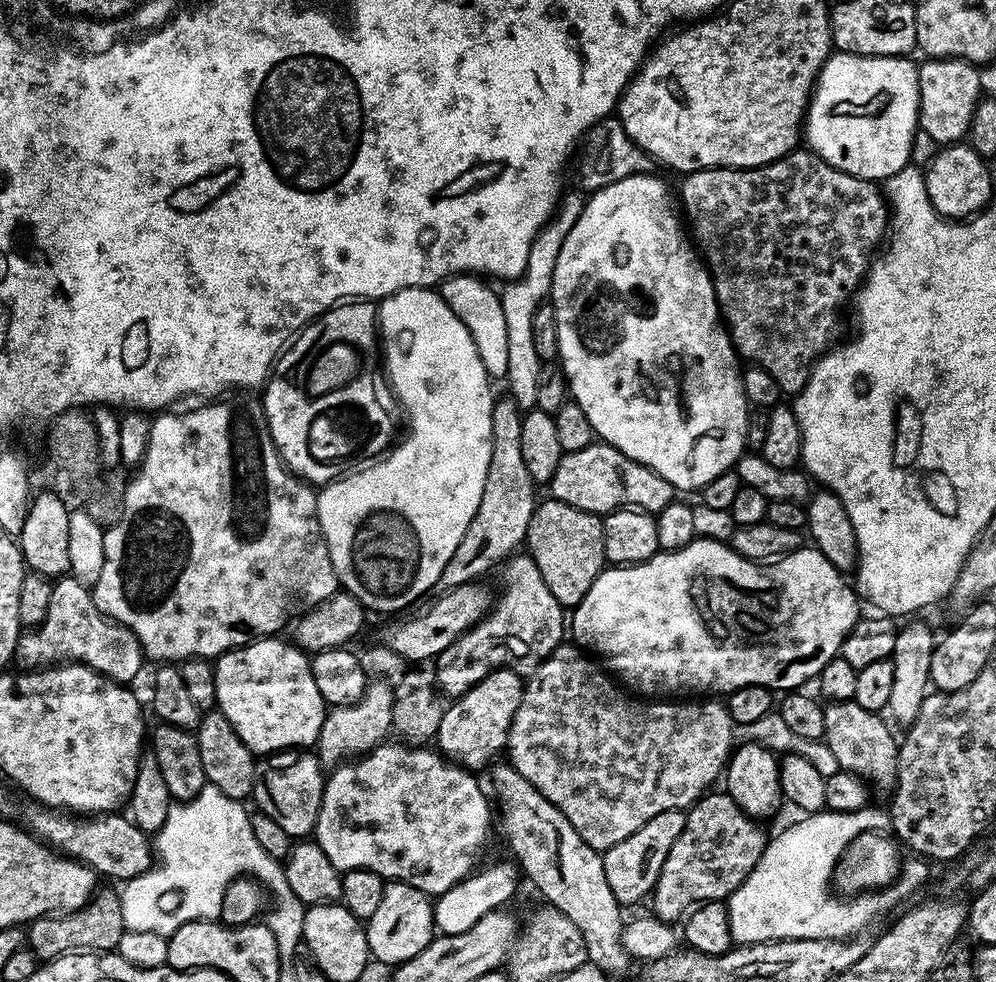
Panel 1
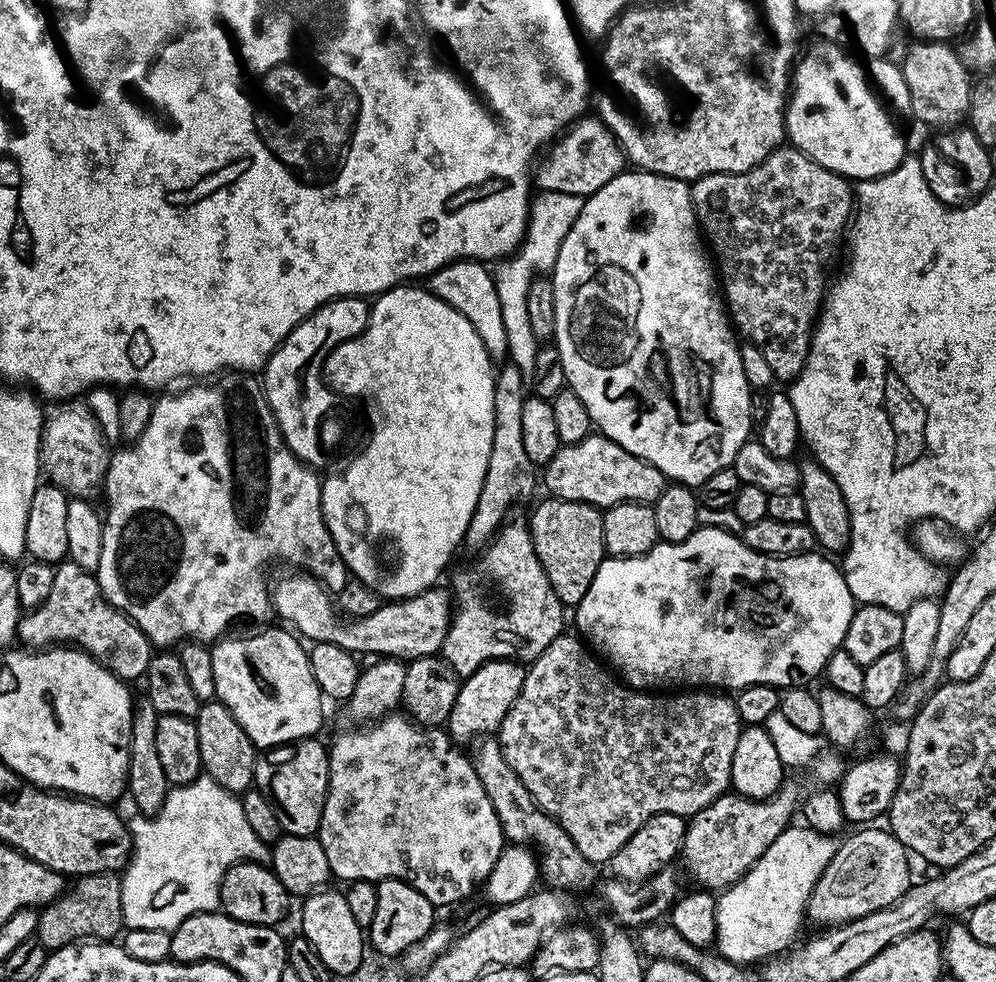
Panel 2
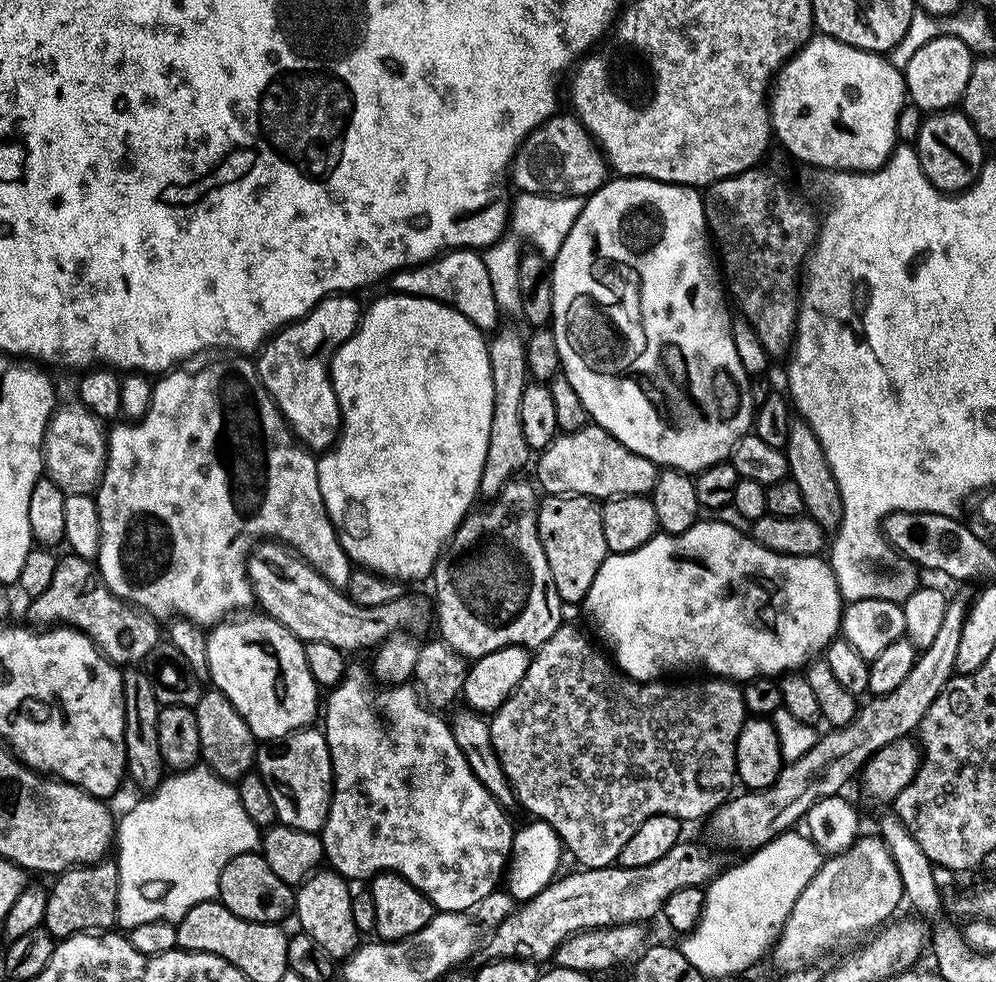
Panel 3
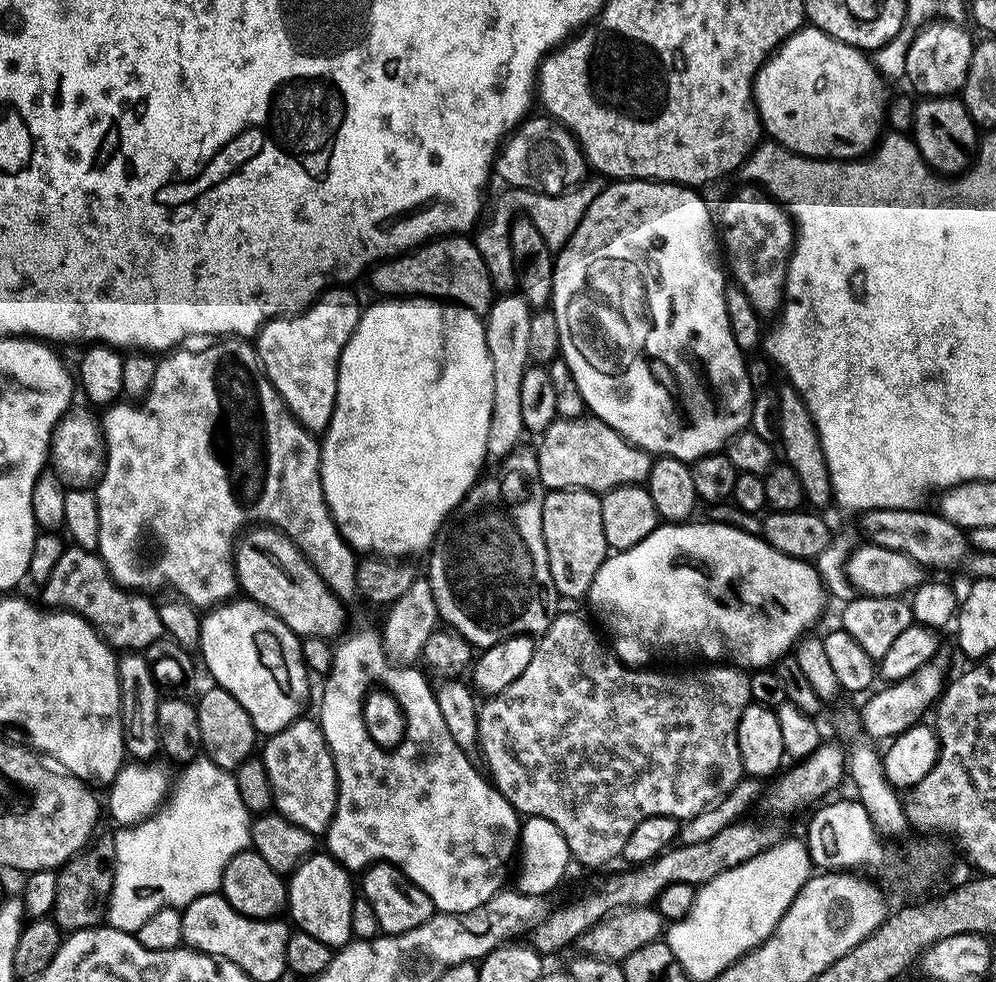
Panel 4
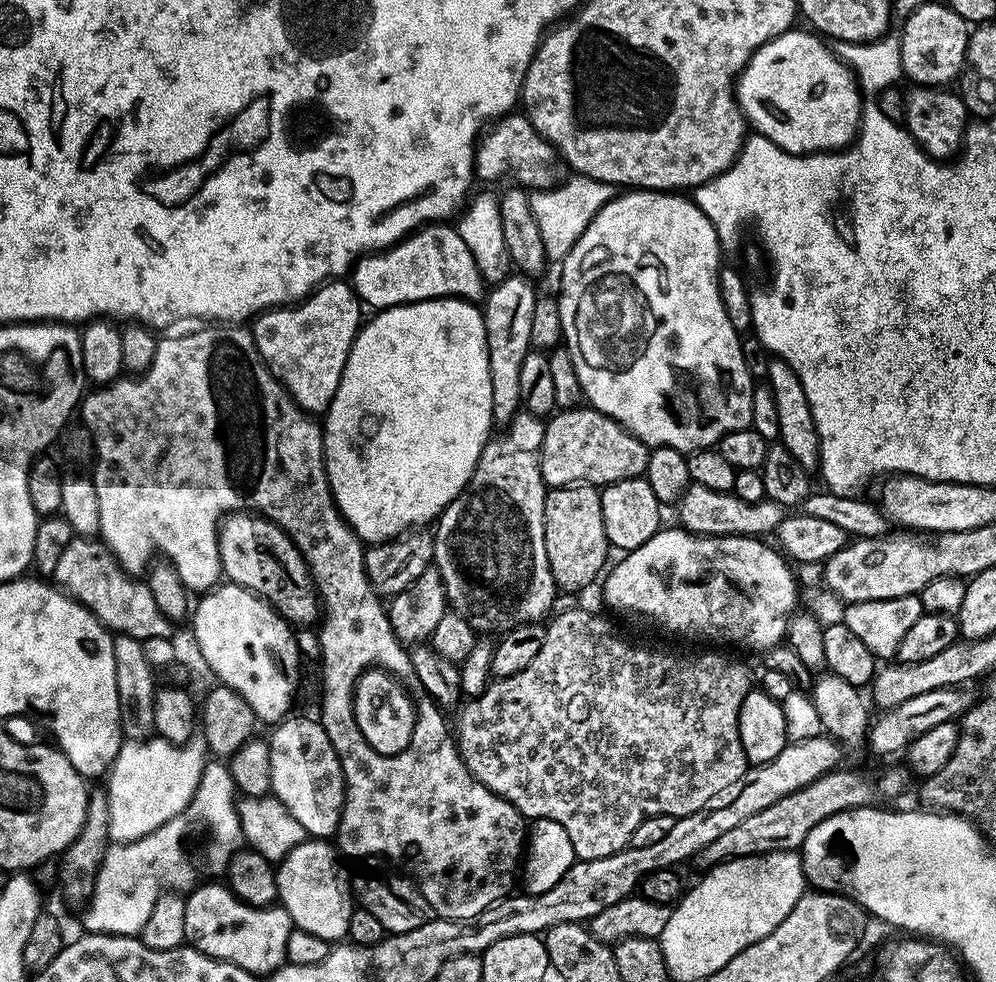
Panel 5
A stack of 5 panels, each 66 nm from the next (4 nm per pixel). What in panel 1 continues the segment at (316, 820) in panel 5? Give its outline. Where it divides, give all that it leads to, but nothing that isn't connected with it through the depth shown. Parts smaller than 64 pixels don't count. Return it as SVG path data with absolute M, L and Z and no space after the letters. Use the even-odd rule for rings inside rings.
M304 750L293 756L296 757L285 764L276 764L273 768L261 767L257 771L251 799L256 800L255 807L270 814L270 818L274 818L274 822L278 822L278 826L282 826L288 836L304 838L316 827L318 810L322 806L326 772L320 767L320 759L311 751Z

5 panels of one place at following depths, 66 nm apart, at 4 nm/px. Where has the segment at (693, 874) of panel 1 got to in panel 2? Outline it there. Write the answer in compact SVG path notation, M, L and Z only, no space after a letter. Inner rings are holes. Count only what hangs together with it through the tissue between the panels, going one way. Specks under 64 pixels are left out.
M791 782L780 785L778 791L765 800L751 800L745 796L725 794L719 796L710 806L696 813L687 821L684 830L684 842L680 846L679 859L684 860L684 868L692 875L693 885L704 890L723 890L731 884L737 884L751 868L770 850L770 846L793 823L792 815L797 815L801 803L800 788Z

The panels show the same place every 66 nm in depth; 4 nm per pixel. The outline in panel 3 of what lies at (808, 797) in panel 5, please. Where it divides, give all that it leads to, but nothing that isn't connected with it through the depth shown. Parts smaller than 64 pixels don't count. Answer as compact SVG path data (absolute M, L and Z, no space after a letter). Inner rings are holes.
M681 842L675 844L658 862L650 866L638 866L637 868L621 868L609 866L607 868L584 868L572 872L569 876L561 875L559 878L547 884L534 898L523 901L513 911L512 915L502 921L487 941L489 957L492 960L540 960L551 961L560 948L560 943L570 938L576 932L582 932L585 928L608 928L611 924L641 924L649 922L661 915L664 911L666 898L677 890L698 888L707 885L709 881L720 875L726 861L717 851L708 853L700 844L687 844Z

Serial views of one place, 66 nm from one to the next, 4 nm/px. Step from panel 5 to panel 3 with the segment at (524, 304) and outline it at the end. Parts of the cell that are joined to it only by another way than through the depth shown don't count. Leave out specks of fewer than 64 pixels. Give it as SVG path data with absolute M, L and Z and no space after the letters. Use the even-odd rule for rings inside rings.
M500 326L491 333L488 340L488 357L490 358L490 378L494 382L494 414L490 418L490 442L486 450L486 462L480 479L480 492L495 497L504 485L517 475L519 468L528 464L530 449L526 437L522 434L522 390L530 383L526 358L525 337L520 337L516 328Z

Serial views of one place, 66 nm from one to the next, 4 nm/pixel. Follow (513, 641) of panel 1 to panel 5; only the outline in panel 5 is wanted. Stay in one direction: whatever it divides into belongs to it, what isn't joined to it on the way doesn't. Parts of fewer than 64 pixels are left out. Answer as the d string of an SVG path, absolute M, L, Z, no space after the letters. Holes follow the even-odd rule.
M519 411L512 417L510 423L503 429L501 436L493 435L488 444L482 450L480 460L476 464L474 474L470 482L444 507L434 524L434 554L432 563L438 574L441 576L442 586L445 590L447 603L455 611L463 612L465 616L471 618L477 625L497 624L500 630L507 630L518 624L530 624L543 621L551 613L551 603L558 593L554 578L550 574L550 562L546 558L546 538L544 537L544 493L546 485L540 469L540 448L543 446L543 436L545 421L539 416L532 416L529 412Z

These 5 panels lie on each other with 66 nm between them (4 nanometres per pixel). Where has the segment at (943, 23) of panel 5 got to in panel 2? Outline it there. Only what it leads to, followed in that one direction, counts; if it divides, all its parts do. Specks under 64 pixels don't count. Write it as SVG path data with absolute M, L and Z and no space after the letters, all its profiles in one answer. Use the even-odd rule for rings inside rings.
M923 42L905 60L902 60L902 71L908 86L908 106L915 119L926 122L933 130L947 130L959 125L968 115L970 94L974 83L974 76L964 62L963 55L952 49L948 42Z

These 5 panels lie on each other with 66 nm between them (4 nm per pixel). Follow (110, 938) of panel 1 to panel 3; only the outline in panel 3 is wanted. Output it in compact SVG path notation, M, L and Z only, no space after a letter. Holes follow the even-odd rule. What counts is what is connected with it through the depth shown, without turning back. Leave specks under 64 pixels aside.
M105 858L96 864L81 864L59 873L52 886L47 889L46 910L42 927L57 941L79 932L95 933L97 930L108 930L117 923L118 886L120 871L115 859Z

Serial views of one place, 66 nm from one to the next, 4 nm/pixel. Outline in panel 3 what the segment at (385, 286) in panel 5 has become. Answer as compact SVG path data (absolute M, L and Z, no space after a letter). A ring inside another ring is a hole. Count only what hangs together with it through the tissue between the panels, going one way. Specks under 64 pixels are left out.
M454 248L450 252L441 252L433 260L427 260L425 264L415 264L412 268L403 268L401 272L392 273L390 283L392 283L391 291L401 296L425 296L427 300L437 300L450 305L485 334L491 333L501 323L502 313L498 302L494 302L490 274L486 274L486 262L479 251L470 248Z

